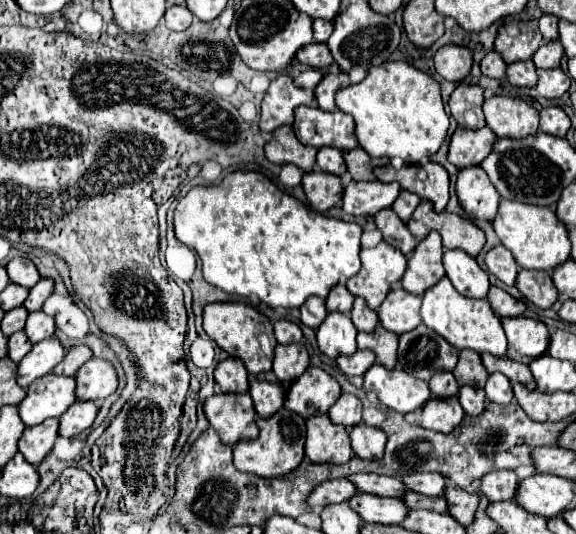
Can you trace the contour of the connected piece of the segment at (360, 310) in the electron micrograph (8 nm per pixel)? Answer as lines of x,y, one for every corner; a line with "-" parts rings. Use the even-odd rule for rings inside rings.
360,297
354,299
354,307
350,311
350,319
352,319
352,323
356,325
358,331
366,331
366,333
370,333
376,327
376,323
378,323
376,311
372,311
364,303
364,299
360,299

